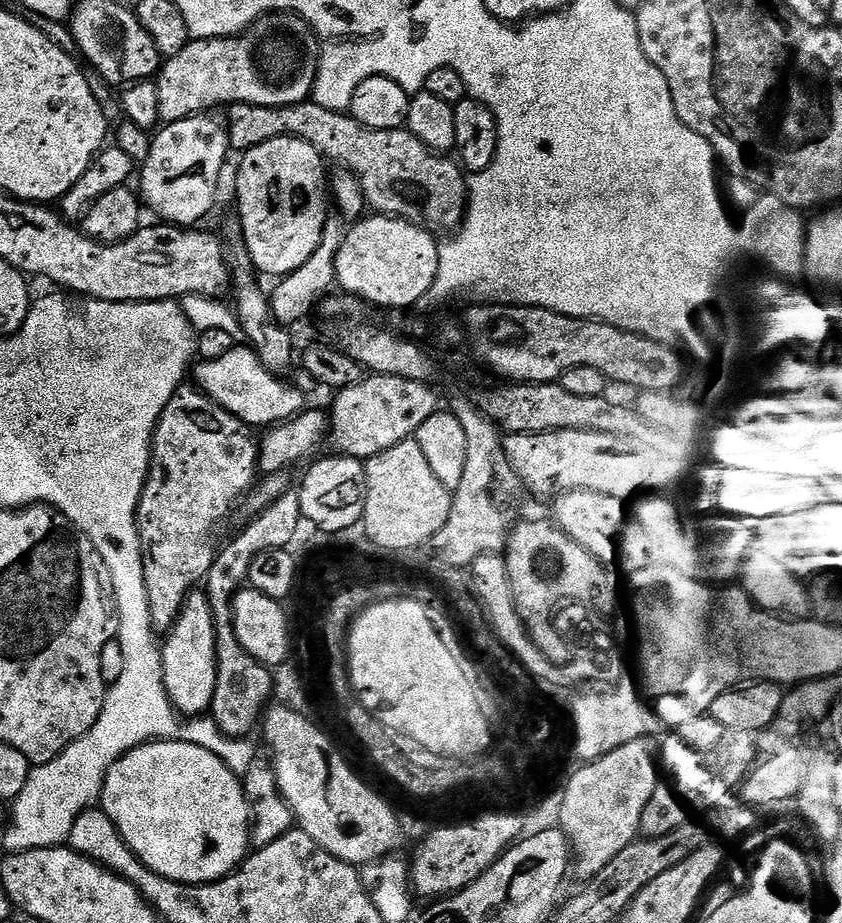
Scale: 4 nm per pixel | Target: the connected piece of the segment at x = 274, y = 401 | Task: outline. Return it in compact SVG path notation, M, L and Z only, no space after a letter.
M247 346L231 348L226 354L213 360L200 360L195 368L195 387L253 429L267 430L273 424L281 424L283 420L289 420L305 411L303 394L294 385L282 381L284 379L277 373L266 370L255 352Z

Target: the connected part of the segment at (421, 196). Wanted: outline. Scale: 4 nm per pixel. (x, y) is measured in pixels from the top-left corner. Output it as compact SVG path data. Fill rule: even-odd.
M305 102L302 104L291 104L290 106L250 106L249 104L229 104L227 105L226 112L228 112L228 124L226 120L226 131L228 134L228 143L231 151L236 154L243 154L249 152L254 146L262 146L262 142L266 142L270 138L282 138L283 136L293 136L294 138L302 138L306 142L310 142L310 146L314 146L320 155L324 157L325 161L331 162L332 160L341 169L347 170L352 173L360 182L360 190L364 195L365 205L373 213L382 216L396 216L400 220L408 220L411 224L421 225L429 230L437 230L436 228L452 228L457 227L458 221L461 221L466 211L466 176L462 171L461 165L455 159L449 158L447 155L439 152L431 152L429 148L422 142L418 142L418 138L414 138L414 134L410 134L407 127L395 128L394 130L370 130L366 126L362 126L362 122L358 122L350 114L343 112L335 112L329 108L318 106L314 102Z

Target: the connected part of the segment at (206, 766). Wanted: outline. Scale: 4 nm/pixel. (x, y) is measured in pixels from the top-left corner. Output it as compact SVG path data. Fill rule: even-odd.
M158 740L130 750L110 766L98 804L147 868L179 884L213 884L236 871L250 852L248 828L252 815L241 777L233 774L222 758L202 750L202 746Z

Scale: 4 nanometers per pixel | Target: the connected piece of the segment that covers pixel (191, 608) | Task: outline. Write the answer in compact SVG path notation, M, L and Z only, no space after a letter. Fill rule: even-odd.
M193 590L184 599L174 626L163 637L160 657L166 694L176 711L186 718L205 715L212 707L216 684L216 623L207 591Z

